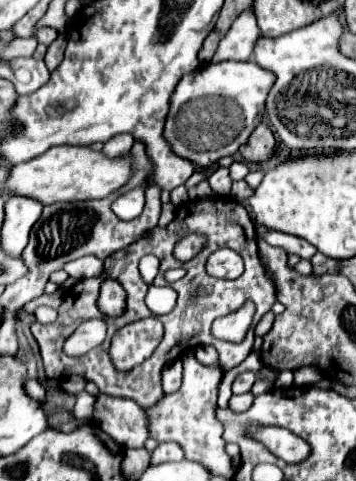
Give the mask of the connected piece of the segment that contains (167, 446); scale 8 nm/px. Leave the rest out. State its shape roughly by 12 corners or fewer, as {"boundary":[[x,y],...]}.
{"boundary":[[159,443],[151,453],[151,465],[181,461],[181,447]]}

